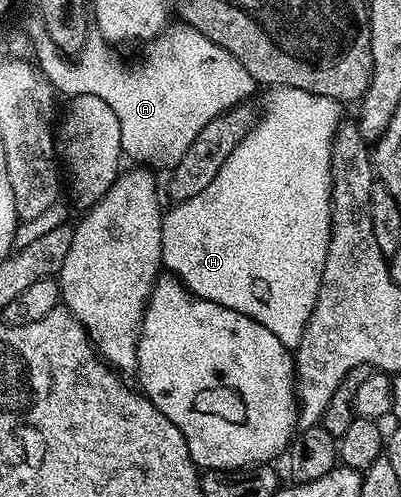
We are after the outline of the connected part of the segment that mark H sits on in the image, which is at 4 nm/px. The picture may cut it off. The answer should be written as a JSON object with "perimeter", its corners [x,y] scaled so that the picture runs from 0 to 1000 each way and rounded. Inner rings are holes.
{"perimeter":[[[716,173],[686,179],[648,235],[631,258],[608,274],[596,294],[581,296],[564,312],[564,328],[549,338],[539,362],[509,378],[489,394],[464,406],[426,412],[411,425],[404,443],[404,533],[446,567],[461,571],[466,584],[491,600],[514,600],[524,608],[549,612],[559,620],[579,620],[668,660],[698,692],[716,700],[741,700],[758,676],[758,660],[778,636],[778,620],[788,620],[788,596],[798,588],[798,563],[808,547],[808,523],[818,515],[823,489],[823,388],[828,386],[828,354],[823,352],[823,298],[833,290],[833,270],[855,243],[855,215],[818,193],[788,193],[778,185],[758,185],[748,177]]]}

